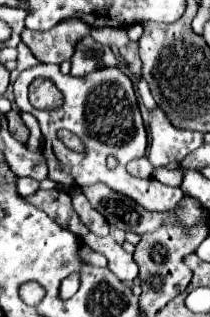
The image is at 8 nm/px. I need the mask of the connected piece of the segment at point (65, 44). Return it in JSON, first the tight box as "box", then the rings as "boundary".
{"box":[21,19,89,63],"boundary":[[[69,19],[61,21],[59,27],[53,27],[51,31],[43,33],[25,29],[21,33],[21,39],[41,63],[63,63],[73,55],[75,43],[87,35],[89,31],[83,21]]]}

